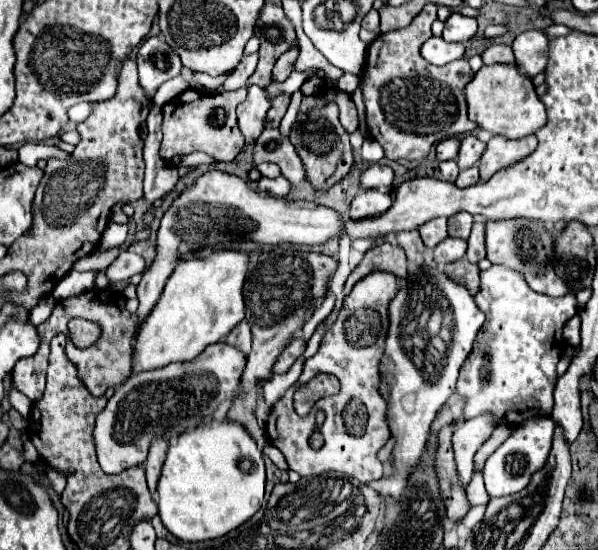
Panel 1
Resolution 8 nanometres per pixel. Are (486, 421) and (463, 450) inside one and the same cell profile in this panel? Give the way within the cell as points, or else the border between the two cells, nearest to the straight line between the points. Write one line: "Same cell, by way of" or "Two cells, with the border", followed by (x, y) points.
Same cell, by way of (470, 438)

